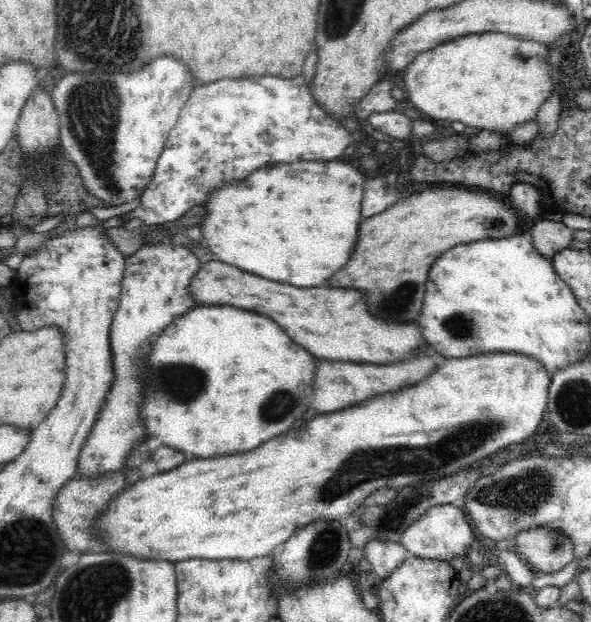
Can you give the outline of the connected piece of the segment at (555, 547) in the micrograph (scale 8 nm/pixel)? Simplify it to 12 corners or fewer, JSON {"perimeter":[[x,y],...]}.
{"perimeter":[[546,526],[512,547],[529,567],[560,571],[574,559],[568,536]]}

